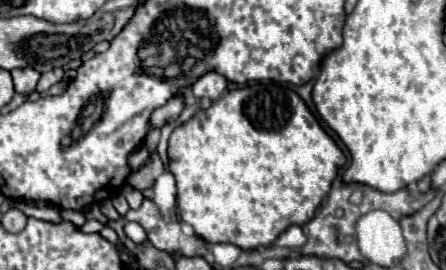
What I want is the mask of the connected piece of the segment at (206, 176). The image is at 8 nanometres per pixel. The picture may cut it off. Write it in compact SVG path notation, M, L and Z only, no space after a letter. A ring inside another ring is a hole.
M259 81L243 89L233 89L225 93L221 99L217 99L209 109L199 111L195 117L191 117L185 125L177 127L169 139L169 171L177 179L177 207L179 215L185 223L189 223L199 237L203 237L207 243L233 243L245 251L257 249L257 247L269 247L287 227L291 225L305 225L309 217L317 211L321 201L331 189L333 179L337 177L339 167L345 165L345 155L333 141L333 137L321 127L317 117L309 111L305 101L285 83L275 83L275 81Z

